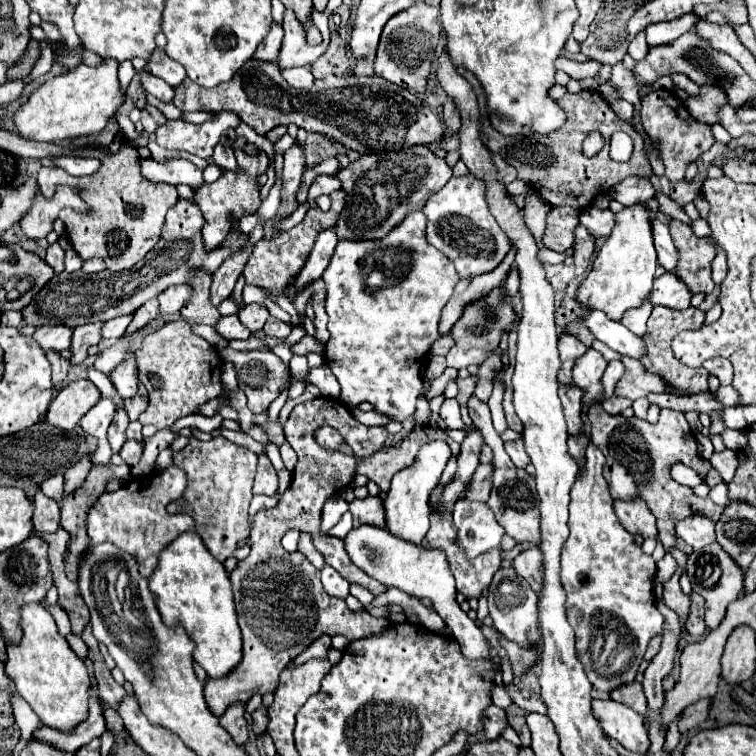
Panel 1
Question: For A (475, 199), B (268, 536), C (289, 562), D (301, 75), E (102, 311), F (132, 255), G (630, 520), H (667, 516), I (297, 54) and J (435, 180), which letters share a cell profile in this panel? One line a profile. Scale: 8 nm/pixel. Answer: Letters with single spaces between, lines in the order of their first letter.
A
B C
D
E
F
G
H
I
J

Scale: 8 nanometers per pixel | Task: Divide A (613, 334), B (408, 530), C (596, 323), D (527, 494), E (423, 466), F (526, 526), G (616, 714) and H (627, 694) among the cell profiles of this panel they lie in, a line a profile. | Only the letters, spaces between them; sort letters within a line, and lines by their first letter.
A C
B E
D F
G
H

